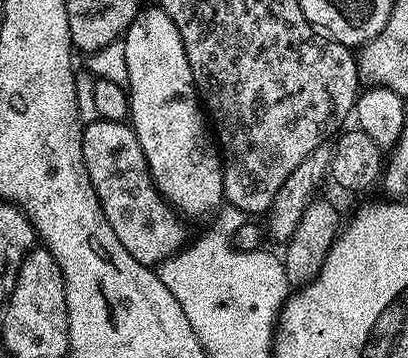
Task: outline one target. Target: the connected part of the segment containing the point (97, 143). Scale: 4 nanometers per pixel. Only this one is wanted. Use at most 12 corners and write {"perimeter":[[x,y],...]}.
{"perimeter":[[93,118],[81,154],[131,258],[182,247],[128,123]]}

